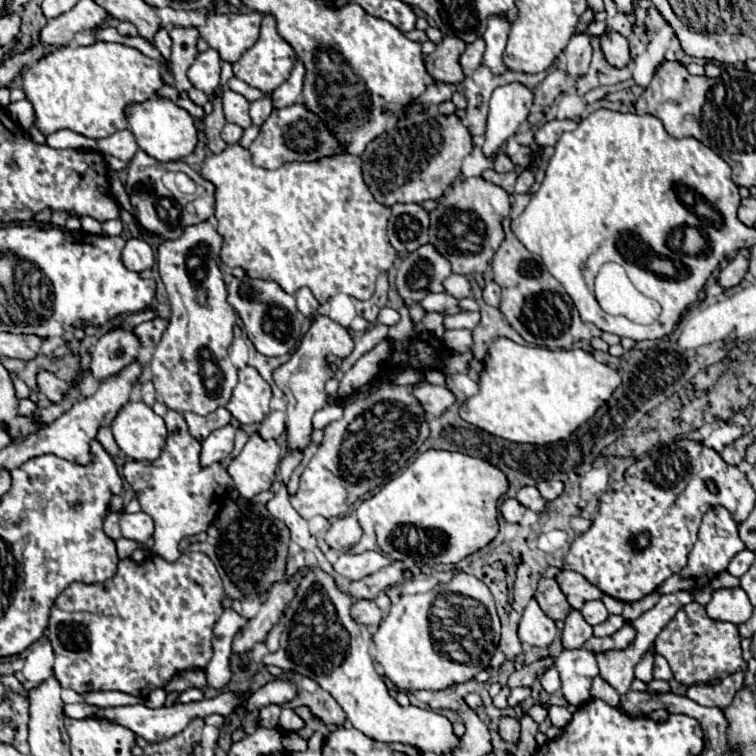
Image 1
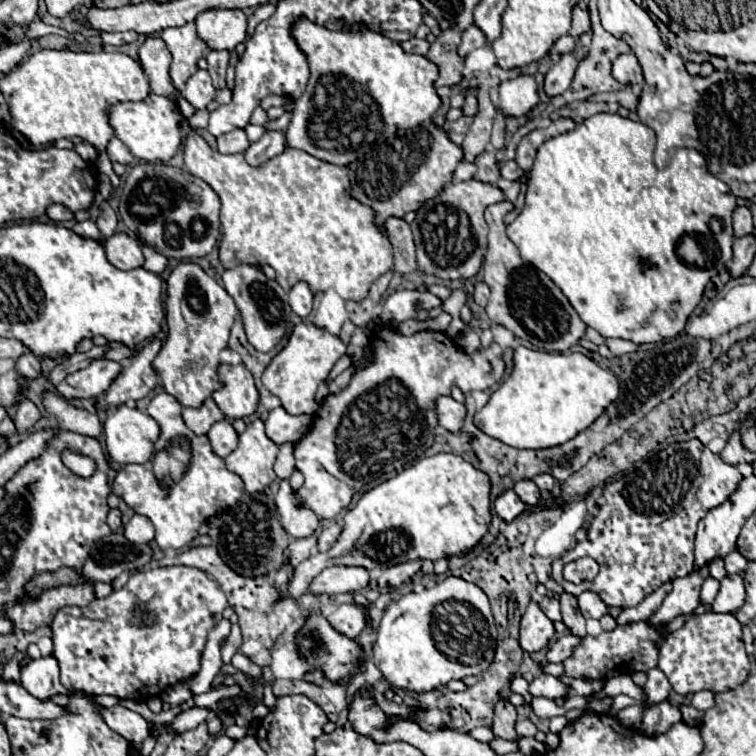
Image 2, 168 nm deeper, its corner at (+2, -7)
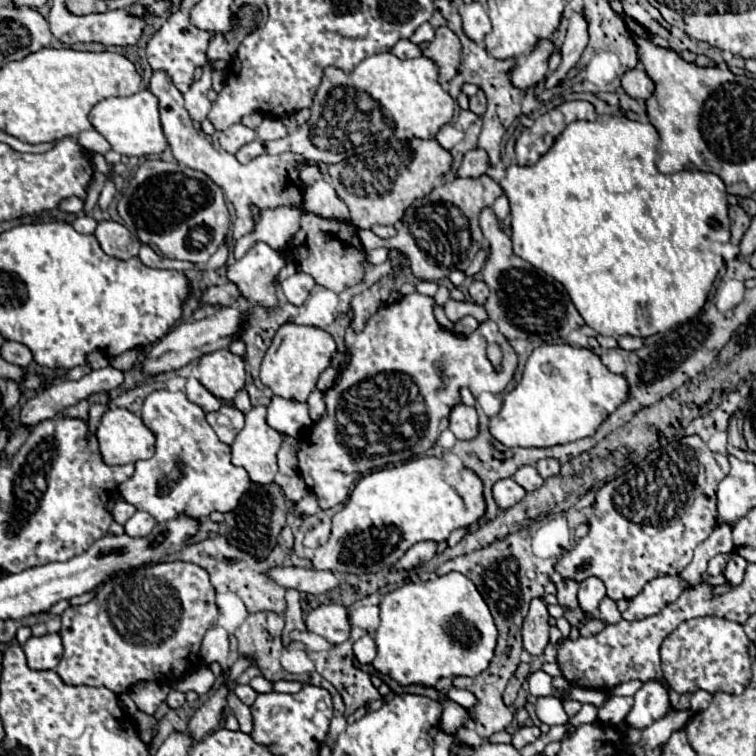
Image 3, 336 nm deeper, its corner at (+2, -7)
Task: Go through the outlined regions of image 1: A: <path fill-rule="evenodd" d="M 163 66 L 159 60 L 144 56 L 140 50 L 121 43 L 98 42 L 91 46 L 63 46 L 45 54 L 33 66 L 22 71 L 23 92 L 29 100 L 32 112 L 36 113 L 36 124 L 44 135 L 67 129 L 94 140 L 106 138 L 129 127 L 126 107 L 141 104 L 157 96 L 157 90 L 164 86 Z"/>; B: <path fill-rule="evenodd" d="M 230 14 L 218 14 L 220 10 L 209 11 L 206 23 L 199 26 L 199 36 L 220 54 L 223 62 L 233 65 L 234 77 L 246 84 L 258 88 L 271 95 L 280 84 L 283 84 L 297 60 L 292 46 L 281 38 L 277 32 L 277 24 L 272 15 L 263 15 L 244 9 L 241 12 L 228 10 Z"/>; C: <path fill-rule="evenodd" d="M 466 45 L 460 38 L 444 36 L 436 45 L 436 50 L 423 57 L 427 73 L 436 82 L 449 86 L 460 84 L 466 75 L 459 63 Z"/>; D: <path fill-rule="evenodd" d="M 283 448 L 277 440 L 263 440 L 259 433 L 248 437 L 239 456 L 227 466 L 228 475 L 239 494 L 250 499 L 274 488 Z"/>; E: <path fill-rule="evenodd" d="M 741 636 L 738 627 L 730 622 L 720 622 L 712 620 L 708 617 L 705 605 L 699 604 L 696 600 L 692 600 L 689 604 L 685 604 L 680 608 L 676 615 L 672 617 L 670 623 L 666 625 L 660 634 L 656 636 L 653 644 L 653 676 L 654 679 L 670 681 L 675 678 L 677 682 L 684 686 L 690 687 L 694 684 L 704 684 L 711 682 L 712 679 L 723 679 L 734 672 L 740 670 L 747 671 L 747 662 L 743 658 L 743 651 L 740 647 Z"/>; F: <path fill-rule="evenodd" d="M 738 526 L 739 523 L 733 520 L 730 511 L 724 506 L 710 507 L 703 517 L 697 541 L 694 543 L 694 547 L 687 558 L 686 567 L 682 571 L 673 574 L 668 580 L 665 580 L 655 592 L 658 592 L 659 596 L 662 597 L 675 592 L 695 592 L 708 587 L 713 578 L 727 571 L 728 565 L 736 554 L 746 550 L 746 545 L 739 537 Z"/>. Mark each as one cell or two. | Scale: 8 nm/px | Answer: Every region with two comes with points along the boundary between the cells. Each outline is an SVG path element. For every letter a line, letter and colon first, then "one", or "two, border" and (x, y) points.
A: one
B: two, border (263, 15), (257, 40), (232, 64)
C: one
D: one
E: two, border (653, 653), (658, 653), (665, 660), (673, 677)
F: one

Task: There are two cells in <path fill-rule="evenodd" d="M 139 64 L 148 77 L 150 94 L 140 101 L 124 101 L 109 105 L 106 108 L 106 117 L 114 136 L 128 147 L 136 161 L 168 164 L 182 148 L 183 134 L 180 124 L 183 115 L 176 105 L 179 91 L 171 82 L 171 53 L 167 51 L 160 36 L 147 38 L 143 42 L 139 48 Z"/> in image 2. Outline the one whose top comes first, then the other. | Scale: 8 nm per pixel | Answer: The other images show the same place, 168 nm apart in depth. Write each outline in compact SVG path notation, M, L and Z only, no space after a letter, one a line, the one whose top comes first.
M160 36L147 38L139 48L139 64L148 77L151 93L168 97L177 103L179 91L171 82L171 53Z
M150 92L140 101L118 102L106 108L106 117L114 136L128 147L136 161L168 164L182 148L183 134L180 124L183 115L168 97Z

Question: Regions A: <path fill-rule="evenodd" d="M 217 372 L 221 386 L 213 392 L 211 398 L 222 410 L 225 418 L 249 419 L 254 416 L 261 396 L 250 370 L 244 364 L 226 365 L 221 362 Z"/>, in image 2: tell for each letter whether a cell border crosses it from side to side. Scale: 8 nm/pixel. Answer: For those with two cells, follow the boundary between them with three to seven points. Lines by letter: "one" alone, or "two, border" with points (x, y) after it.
A: one

